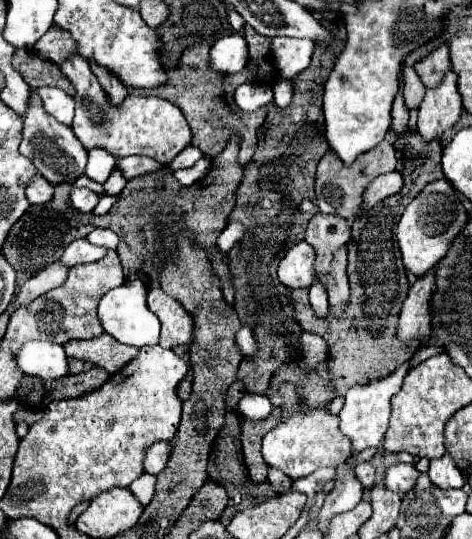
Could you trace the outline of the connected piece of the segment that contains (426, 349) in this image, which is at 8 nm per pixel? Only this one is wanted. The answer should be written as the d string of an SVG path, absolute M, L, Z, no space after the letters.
M423 346L409 360L410 367L414 368L414 366L417 366L418 364L420 364L420 362L423 362L424 360L428 359L430 356L441 354L443 352L444 352L444 349L442 347L438 348L438 347L434 347L434 346Z

